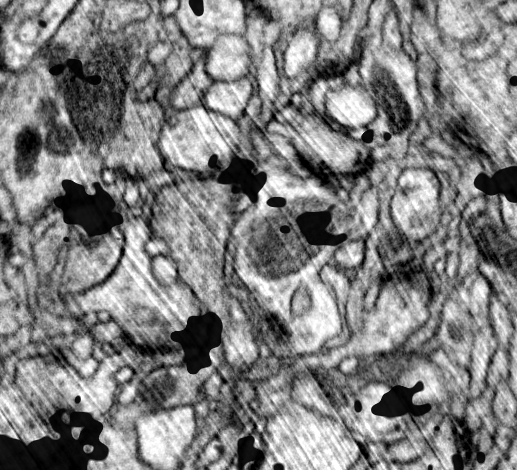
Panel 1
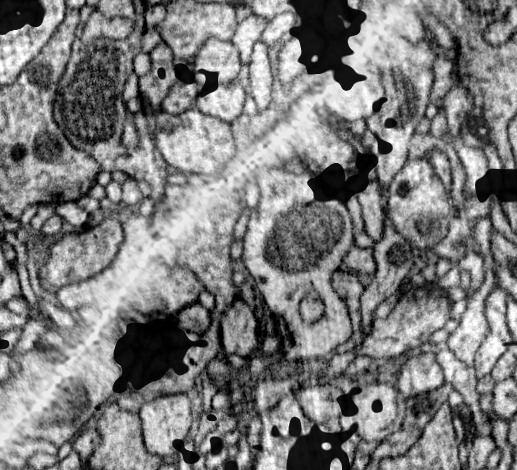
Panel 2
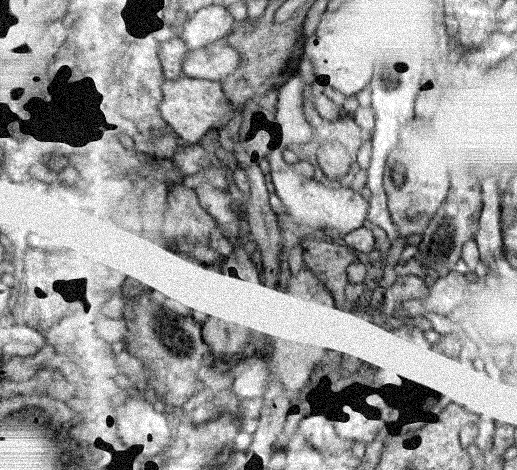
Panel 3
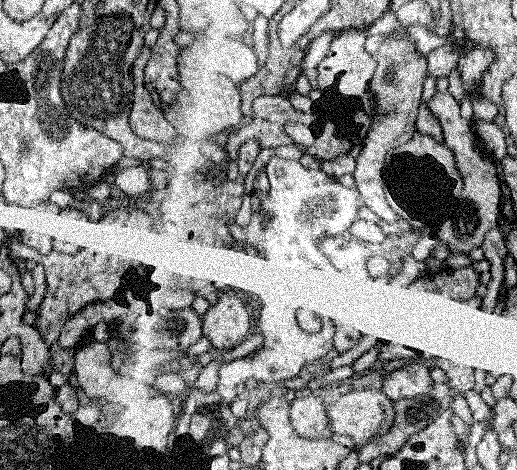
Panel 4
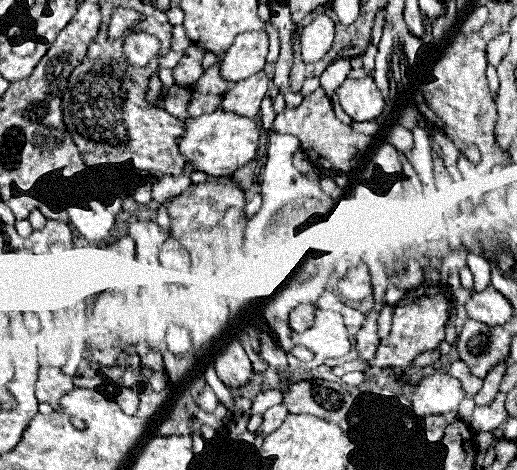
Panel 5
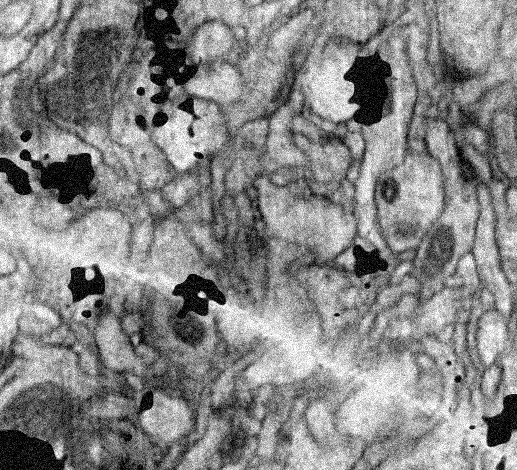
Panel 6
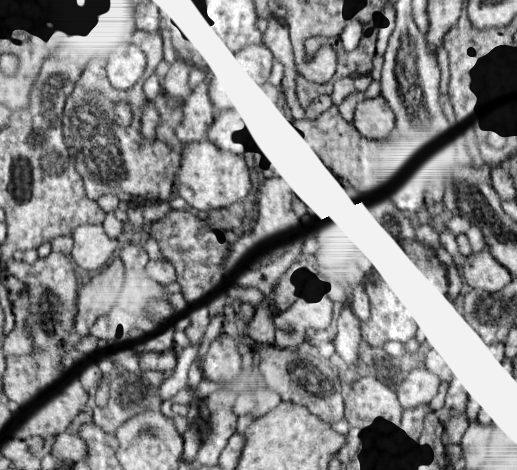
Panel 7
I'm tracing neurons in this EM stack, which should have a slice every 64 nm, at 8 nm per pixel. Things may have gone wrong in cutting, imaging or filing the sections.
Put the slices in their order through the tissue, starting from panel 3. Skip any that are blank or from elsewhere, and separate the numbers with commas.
3, 6, 4, 2, 1, 5, 7

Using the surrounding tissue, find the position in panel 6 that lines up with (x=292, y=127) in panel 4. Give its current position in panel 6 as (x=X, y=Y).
(x=286, y=149)

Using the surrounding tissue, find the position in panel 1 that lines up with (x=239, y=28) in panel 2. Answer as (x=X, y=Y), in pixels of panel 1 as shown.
(x=247, y=20)

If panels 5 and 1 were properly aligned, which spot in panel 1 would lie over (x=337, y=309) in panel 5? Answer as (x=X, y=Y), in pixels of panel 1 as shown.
(x=330, y=279)

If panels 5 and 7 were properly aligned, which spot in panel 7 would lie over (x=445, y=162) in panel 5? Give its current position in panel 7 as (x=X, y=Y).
(x=471, y=148)

